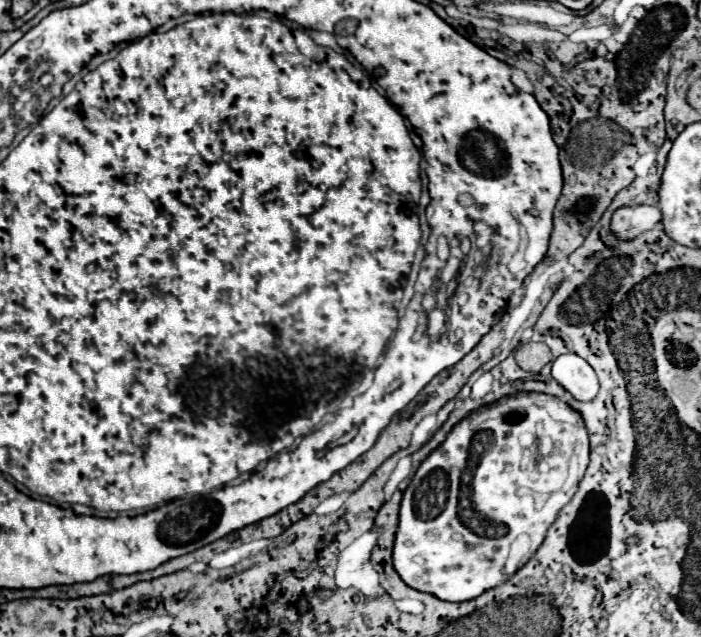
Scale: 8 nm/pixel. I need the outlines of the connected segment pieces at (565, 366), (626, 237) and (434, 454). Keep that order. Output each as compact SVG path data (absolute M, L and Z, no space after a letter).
M565 353L553 361L551 375L579 401L591 401L597 391L597 375L589 363L575 353Z
M656 206L621 207L611 217L611 231L621 241L633 241L639 233L652 229L662 219Z
M515 393L473 411L421 461L403 493L393 547L395 571L409 587L443 601L469 601L501 585L543 543L549 525L575 495L587 465L589 433L585 421L555 395Z

